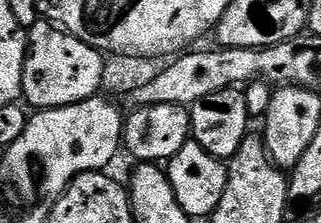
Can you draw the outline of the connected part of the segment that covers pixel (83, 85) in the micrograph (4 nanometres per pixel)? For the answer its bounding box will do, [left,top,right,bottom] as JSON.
[22,22,105,109]

